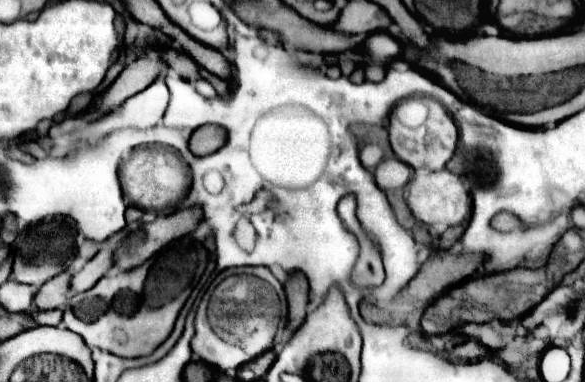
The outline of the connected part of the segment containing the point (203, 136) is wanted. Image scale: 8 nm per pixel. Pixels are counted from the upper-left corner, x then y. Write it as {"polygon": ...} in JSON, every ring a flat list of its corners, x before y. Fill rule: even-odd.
{"polygon":[[203,125,191,135,189,149,195,155,209,155,209,153,219,151,225,141,227,141,227,131,223,127,219,127,219,125]]}

